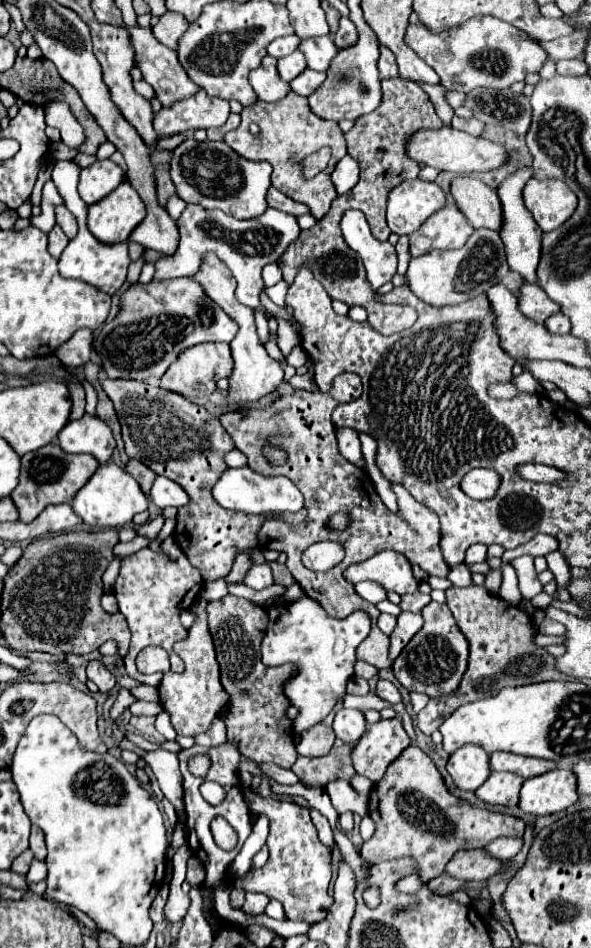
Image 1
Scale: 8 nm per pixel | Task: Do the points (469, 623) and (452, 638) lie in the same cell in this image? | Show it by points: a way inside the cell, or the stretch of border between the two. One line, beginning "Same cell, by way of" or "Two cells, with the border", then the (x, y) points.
Two cells, with the border (431, 698), (443, 697), (457, 691), (468, 664), (468, 640), (460, 631), (458, 625), (456, 625), (452, 611), (450, 611), (446, 603)

